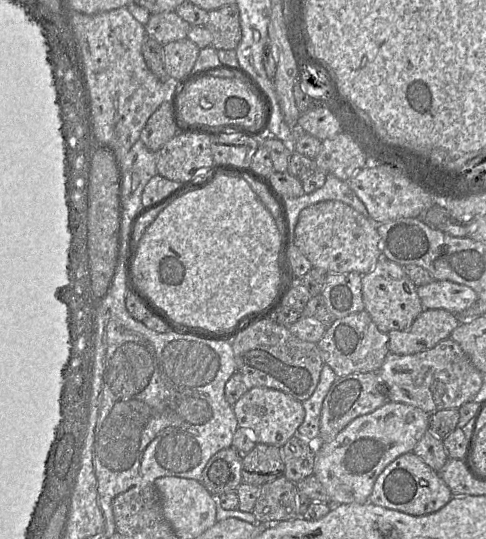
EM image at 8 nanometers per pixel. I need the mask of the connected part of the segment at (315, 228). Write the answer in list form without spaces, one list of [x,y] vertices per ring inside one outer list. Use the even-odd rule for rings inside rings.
[[[338,200],[319,201],[302,209],[299,213],[298,221],[295,226],[293,244],[301,251],[303,255],[307,257],[313,267],[324,269],[327,273],[357,272],[361,275],[364,275],[374,268],[378,260],[385,258],[381,254],[381,240],[377,232],[376,224],[371,220],[370,217],[363,216],[348,204]]]

